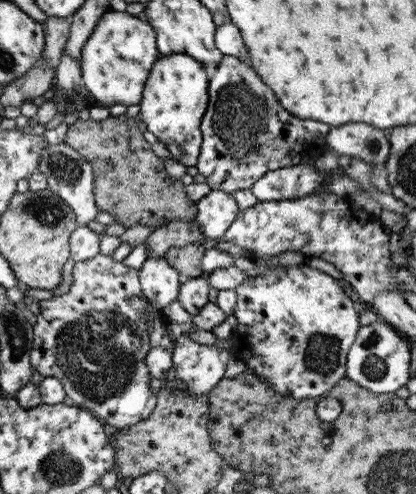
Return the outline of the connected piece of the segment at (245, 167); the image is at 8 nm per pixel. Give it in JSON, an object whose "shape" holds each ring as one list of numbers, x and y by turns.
{"shape":[[225,56,209,80,208,94,207,111,202,117,200,125,202,144,196,166,213,190,232,194,238,189,249,189,268,171,313,162,327,152,329,125,325,125,323,122,299,119,289,113,279,103,274,91,271,91,271,88,259,79,259,74,251,64,245,64,233,56]]}

